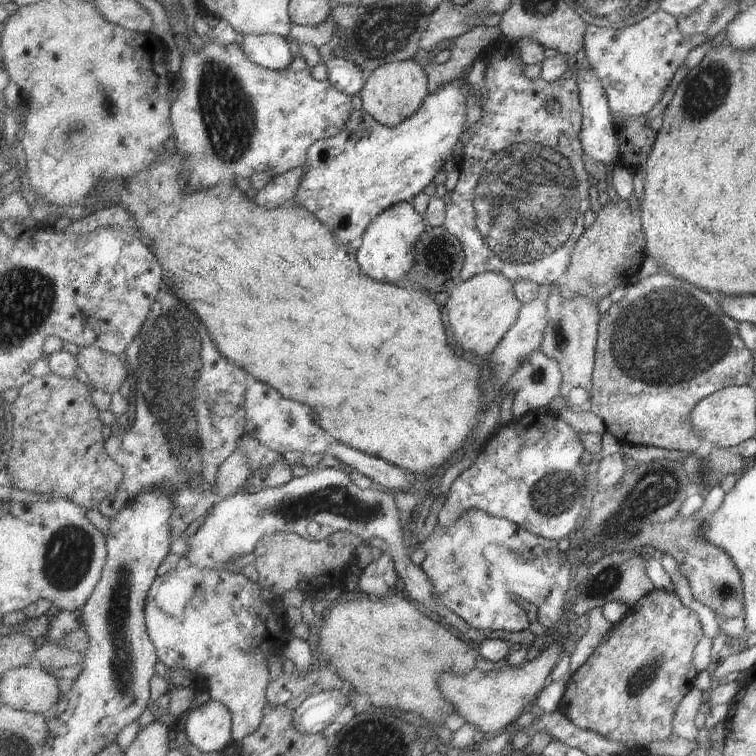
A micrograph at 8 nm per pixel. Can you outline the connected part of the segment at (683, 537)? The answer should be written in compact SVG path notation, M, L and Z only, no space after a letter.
M675 516L667 522L648 524L636 532L629 546L639 549L651 546L655 550L667 553L675 560L679 572L687 579L695 600L712 610L717 617L728 620L735 617L743 619L741 579L738 570L729 556L698 534L698 526L701 523L699 519L693 520L691 516Z

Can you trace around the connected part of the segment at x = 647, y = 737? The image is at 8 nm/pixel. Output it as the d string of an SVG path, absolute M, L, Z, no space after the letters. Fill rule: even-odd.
M653 589L628 606L623 618L614 623L591 658L572 674L558 710L580 729L593 730L602 737L629 748L638 745L639 749L646 749L649 742L670 738L670 722L677 703L693 688L698 673L691 658L693 648L701 636L704 634L698 618L680 601L675 592Z

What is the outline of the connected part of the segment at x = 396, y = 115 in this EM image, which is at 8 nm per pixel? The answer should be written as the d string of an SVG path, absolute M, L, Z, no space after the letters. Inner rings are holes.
M393 61L371 71L363 92L360 94L363 108L382 125L394 127L411 118L431 92L428 87L428 73L421 63Z

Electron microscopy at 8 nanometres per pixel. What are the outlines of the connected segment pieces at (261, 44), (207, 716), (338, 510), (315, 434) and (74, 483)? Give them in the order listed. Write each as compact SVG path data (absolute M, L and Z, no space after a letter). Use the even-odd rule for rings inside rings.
M249 35L244 37L243 46L257 64L274 71L287 71L294 61L287 41L281 35Z
M210 699L188 714L186 733L201 752L222 753L234 743L234 716L222 702Z
M322 467L317 472L295 477L291 482L280 487L271 487L257 491L256 493L239 492L225 497L217 502L211 511L203 518L200 527L194 535L189 537L189 548L186 558L190 565L200 569L223 569L239 565L252 558L253 553L265 535L273 535L276 532L299 533L310 541L320 541L329 538L336 532L351 531L357 533L365 544L369 538L377 536L383 539L384 548L389 548L394 561L396 571L404 582L404 588L411 599L417 600L423 607L431 611L434 605L442 603L435 585L427 576L427 573L412 561L411 548L405 548L403 540L403 530L400 521L400 512L397 510L397 502L393 498L393 492L385 489L362 489L350 476L342 469Z
M248 374L248 376L246 429L249 435L259 439L279 457L282 457L285 452L299 451L321 454L327 450L329 436L320 425L316 411L309 405L285 398L276 388L261 382L252 374Z
M51 372L47 376L35 377L31 382L28 382L24 387L20 388L18 397L10 406L13 409L15 422L13 431L14 447L6 470L9 472L13 484L21 490L53 494L56 497L69 498L85 509L98 509L99 505L106 499L110 499L117 494L117 491L121 488L126 478L126 470L112 456L109 456L105 446L105 436L103 436L103 422L99 420L99 410L97 406L91 402L90 386L87 388L85 385L86 384L83 382L76 380L75 377L65 378Z

